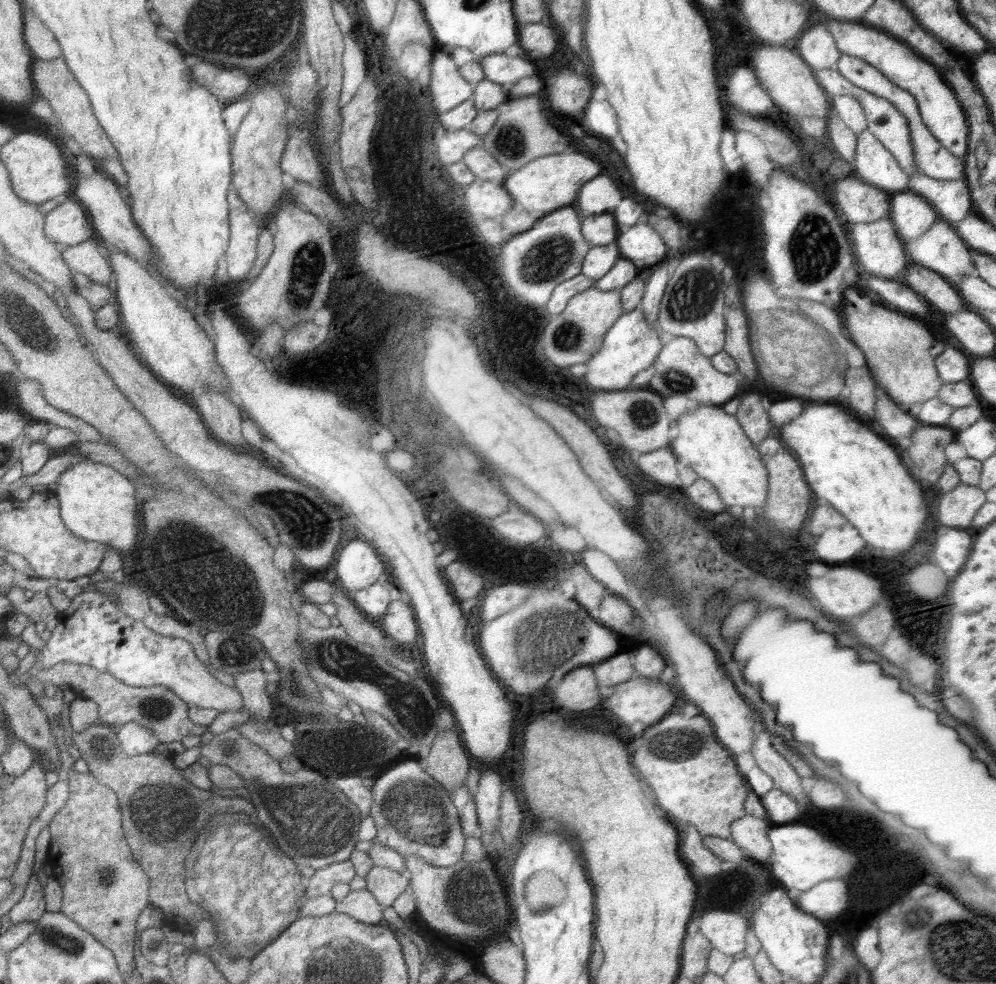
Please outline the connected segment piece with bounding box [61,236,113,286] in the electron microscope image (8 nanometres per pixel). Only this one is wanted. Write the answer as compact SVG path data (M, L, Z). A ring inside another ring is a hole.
M95 236L91 240L85 240L77 246L69 246L61 252L65 264L71 268L71 272L77 272L77 274L83 274L85 278L101 284L101 286L107 286L107 282L113 278L111 276L111 266L109 266L109 260L103 256L103 250L101 250L101 240Z

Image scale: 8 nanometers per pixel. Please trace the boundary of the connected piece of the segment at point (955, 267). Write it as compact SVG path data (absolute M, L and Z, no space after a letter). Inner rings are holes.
M943 220L933 222L931 228L925 230L921 236L917 236L913 240L905 240L903 248L905 248L905 254L911 262L917 262L929 270L935 270L951 284L959 284L961 278L965 278L965 276L977 276L977 270L975 270L973 262L969 260L969 254L971 254L969 246L957 234L955 226L951 226L949 222L943 222Z

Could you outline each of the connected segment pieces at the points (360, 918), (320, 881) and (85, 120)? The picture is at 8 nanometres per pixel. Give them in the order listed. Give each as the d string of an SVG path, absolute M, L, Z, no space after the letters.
M365 888L365 890L351 890L337 906L335 914L345 914L353 918L355 922L367 924L367 926L381 926L383 924L383 910L377 902L375 896Z
M351 860L345 862L333 862L321 870L315 870L309 880L305 880L305 898L317 898L327 896L329 890L337 884L351 884L355 878L355 870L351 866Z
M63 56L57 60L33 60L31 62L31 78L35 84L35 92L49 102L55 120L79 144L81 152L85 152L91 158L99 158L99 160L111 160L111 158L117 160L119 158L115 146L111 144L109 136L105 134L103 126L99 124L99 120L93 114L87 92L79 86L77 78L67 68L67 62Z

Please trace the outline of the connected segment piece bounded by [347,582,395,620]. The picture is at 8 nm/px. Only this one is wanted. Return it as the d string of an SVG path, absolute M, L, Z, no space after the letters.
M377 582L363 588L363 590L357 590L357 592L349 592L347 594L349 600L353 600L357 604L357 608L369 618L373 620L375 616L381 616L387 612L387 606L395 600L395 594L391 590L385 590L381 588Z

